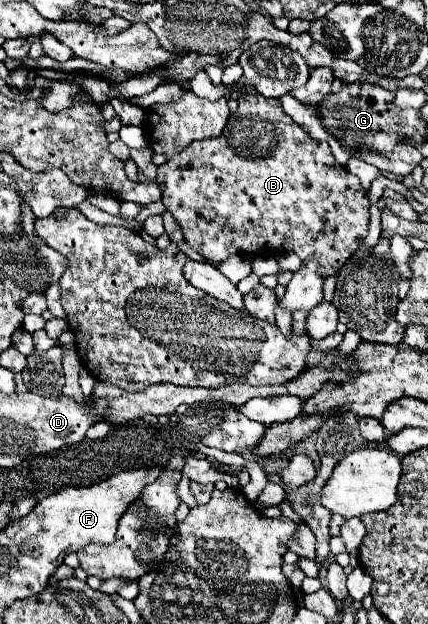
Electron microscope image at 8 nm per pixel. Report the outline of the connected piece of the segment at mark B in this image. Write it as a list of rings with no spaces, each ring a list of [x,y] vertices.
[[[244,76],[230,84],[228,92],[238,92],[238,110],[228,118],[222,136],[192,142],[186,150],[158,166],[156,182],[162,190],[162,202],[176,218],[184,240],[210,264],[222,264],[234,254],[294,252],[302,262],[310,258],[322,262],[322,274],[326,274],[326,278],[338,274],[368,236],[368,192],[362,188],[358,176],[352,176],[336,162],[328,142],[312,140],[308,132],[282,110],[278,98],[262,98]]]

